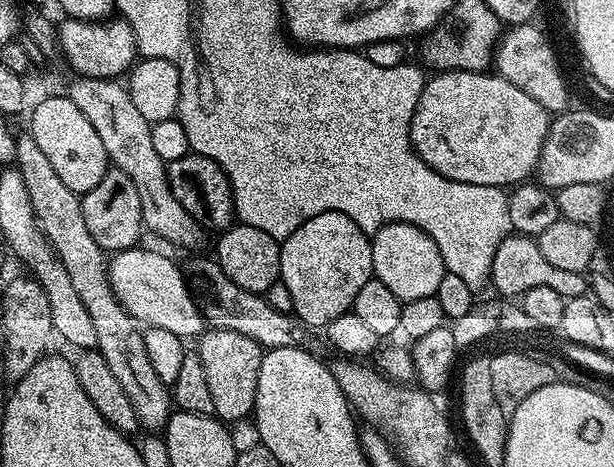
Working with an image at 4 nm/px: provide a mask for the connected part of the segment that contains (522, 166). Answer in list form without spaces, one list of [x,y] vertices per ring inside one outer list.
[[[444,70],[427,77],[426,86],[422,90],[420,100],[414,109],[412,124],[410,125],[410,143],[414,145],[414,153],[424,164],[428,164],[440,176],[448,180],[456,180],[464,184],[484,184],[485,186],[501,186],[503,188],[513,188],[529,179],[535,173],[540,160],[540,152],[544,148],[544,140],[550,131],[552,121],[551,111],[546,110],[528,92],[520,92],[516,84],[504,80],[501,74],[497,72],[483,72],[481,70]]]

